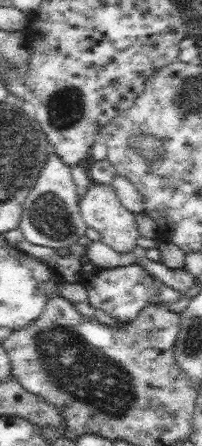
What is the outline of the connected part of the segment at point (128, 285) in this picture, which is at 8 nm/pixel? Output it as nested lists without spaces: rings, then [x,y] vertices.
[[[139,264],[114,268],[96,267],[92,272],[83,274],[80,282],[88,289],[88,297],[93,307],[104,310],[122,322],[135,320],[142,313],[142,308],[146,309],[150,303],[173,302],[182,297],[182,293],[176,291],[176,288],[168,287],[163,280],[152,276],[148,269]]]

